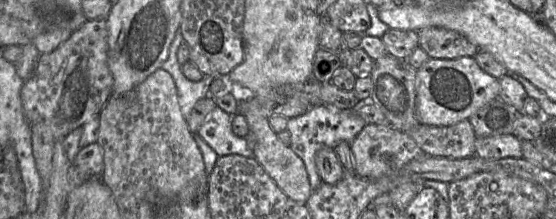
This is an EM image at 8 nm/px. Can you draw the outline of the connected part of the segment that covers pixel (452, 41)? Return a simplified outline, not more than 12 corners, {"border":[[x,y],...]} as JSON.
{"border":[[439,27],[418,32],[433,59],[474,57],[478,49],[459,33]]}

